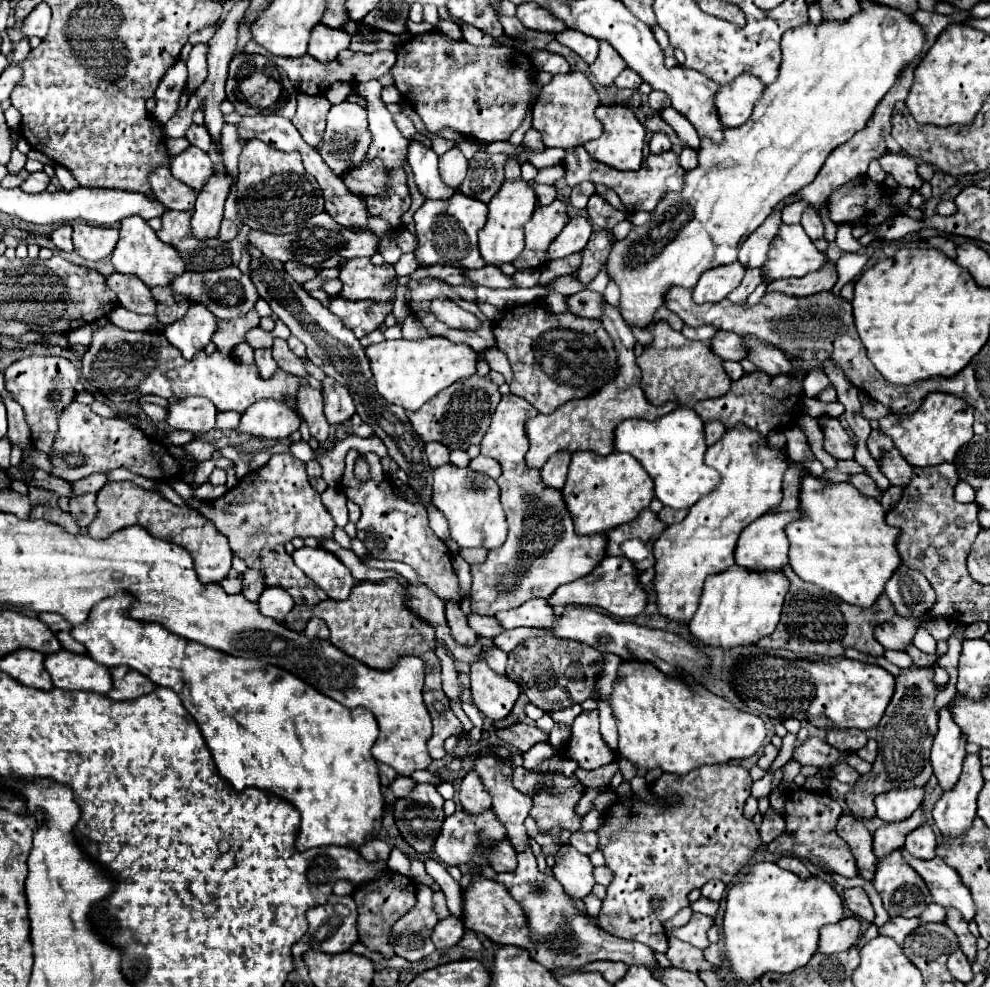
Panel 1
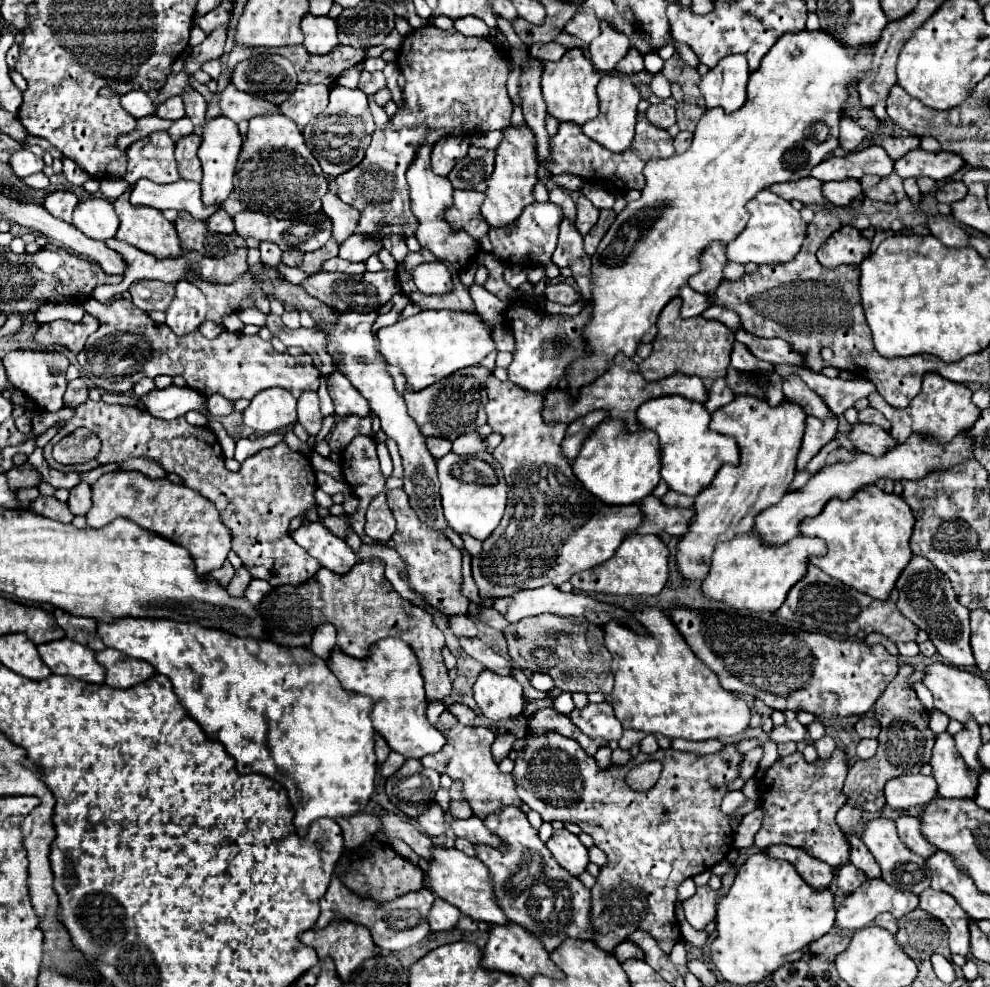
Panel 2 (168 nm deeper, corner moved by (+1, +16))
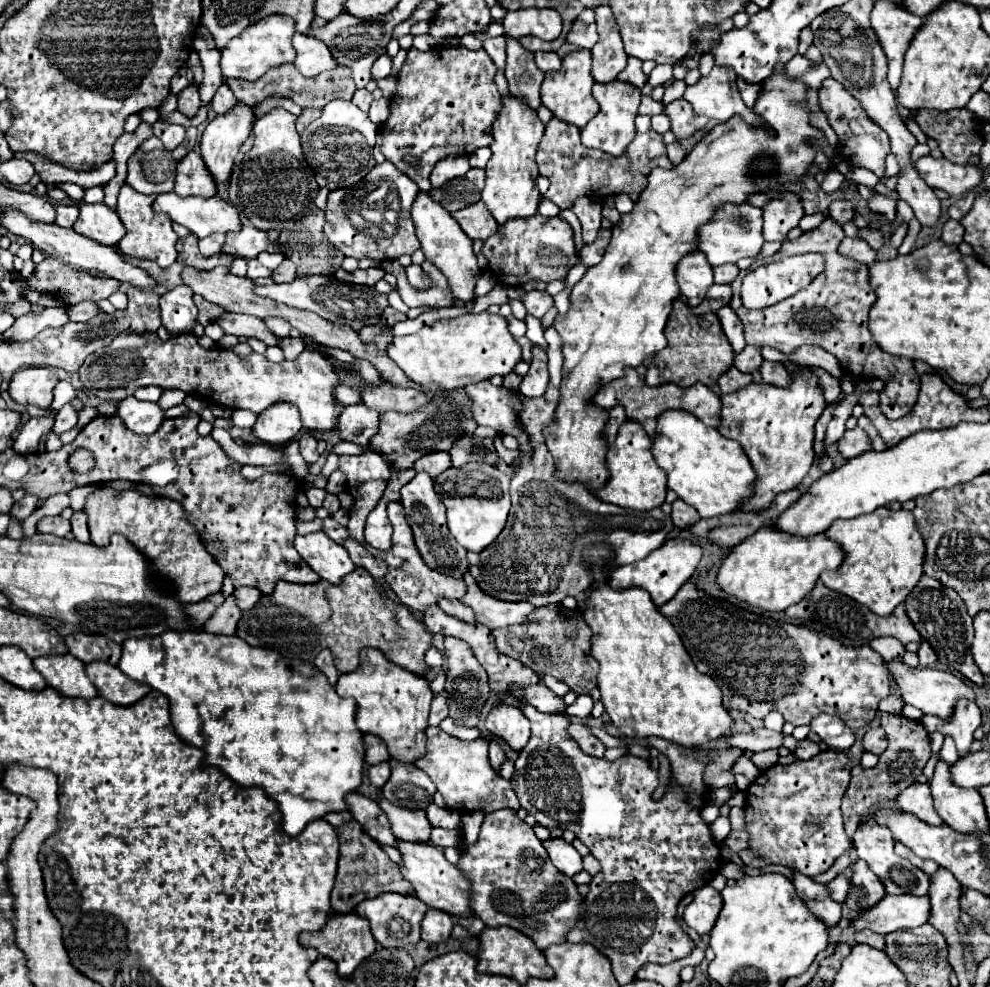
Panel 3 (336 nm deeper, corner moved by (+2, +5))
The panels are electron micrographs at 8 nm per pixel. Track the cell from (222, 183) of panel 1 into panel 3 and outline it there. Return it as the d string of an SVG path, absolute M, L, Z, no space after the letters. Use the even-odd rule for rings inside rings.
M239 101L231 111L217 115L203 131L201 157L215 181L227 181L241 143L255 123L255 107Z

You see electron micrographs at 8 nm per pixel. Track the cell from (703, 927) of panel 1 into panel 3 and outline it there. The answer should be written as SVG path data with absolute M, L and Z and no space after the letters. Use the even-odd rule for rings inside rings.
M711 885L699 887L693 895L695 895L695 899L691 905L687 905L683 919L699 935L705 935L713 929L715 919L723 907L723 899L721 899L721 893L715 891Z

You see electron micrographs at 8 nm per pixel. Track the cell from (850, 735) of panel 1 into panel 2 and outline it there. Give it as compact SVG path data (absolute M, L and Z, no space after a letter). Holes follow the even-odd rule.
M862 718L854 724L854 730L860 738L876 738L878 736L878 722L874 718Z

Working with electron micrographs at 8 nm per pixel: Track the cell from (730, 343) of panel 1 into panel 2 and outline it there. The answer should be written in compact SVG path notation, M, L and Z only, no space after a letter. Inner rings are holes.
M736 328L734 330L734 338L742 344L746 344L746 348L758 356L760 360L766 360L770 364L798 364L798 366L804 366L802 364L802 356L798 356L798 352L794 352L790 348L790 344L786 344L786 340L780 340L780 338L758 338L750 332L746 332L744 328Z

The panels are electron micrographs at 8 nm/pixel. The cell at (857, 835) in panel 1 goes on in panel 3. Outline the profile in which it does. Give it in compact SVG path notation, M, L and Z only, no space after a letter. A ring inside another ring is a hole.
M861 859L855 861L851 869L853 869L853 877L851 877L853 887L847 893L845 905L855 913L863 913L875 907L885 897L885 887L881 887L877 875L873 875L873 871L869 871L869 867L861 863Z

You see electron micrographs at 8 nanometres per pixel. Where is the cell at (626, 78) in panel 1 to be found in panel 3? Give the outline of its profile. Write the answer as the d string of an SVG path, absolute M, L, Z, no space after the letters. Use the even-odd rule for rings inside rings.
M629 57L629 65L625 67L625 71L621 71L621 75L617 79L625 81L625 83L631 83L639 89L647 83L647 75L641 71L641 61L633 59L633 57Z

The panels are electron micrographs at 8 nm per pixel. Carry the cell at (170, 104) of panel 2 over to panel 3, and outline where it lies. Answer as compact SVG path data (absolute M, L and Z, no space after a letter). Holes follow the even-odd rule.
M157 121L153 125L153 135L159 137L169 151L173 151L177 145L183 143L185 129L181 125L171 125L171 123L165 123L165 121Z

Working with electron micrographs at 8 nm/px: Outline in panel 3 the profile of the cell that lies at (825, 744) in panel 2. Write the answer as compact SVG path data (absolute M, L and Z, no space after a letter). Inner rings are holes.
M809 739L799 741L797 747L795 747L795 751L793 751L793 755L795 755L797 759L809 759L809 757L813 757L813 755L817 755L817 753L819 753L819 745L813 743L813 741L809 741Z

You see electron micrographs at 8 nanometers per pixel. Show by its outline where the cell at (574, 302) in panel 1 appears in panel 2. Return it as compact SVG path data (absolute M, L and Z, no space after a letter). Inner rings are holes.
M566 282L546 286L546 298L552 302L560 302L560 304L576 304L582 300L582 296Z

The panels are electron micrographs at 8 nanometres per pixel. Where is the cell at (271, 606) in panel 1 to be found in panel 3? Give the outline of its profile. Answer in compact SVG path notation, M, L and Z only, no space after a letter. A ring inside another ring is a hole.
M237 587L233 591L233 595L237 599L235 603L239 609L251 609L257 603L257 599L261 597L261 593L255 587Z

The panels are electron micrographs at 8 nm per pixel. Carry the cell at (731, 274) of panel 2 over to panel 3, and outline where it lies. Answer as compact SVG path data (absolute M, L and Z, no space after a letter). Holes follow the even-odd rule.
M719 265L719 267L713 267L713 275L715 275L715 283L733 283L733 279L737 277L739 269L737 265Z

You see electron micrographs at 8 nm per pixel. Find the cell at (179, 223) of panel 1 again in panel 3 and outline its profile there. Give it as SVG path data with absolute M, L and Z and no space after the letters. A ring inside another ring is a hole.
M189 235L185 239L179 239L177 241L177 261L179 263L185 263L185 265L191 265L199 271L209 271L213 267L219 267L223 265L225 267L225 255L213 255L213 257L203 257L197 249L197 237L195 235Z

